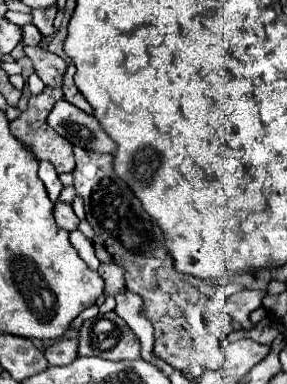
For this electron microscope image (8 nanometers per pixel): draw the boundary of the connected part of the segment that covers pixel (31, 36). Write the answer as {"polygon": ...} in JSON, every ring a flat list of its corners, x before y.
{"polygon":[[25,24,23,26,23,42,27,46,39,46,41,40,43,40,43,36,39,34,39,30,33,24]]}

